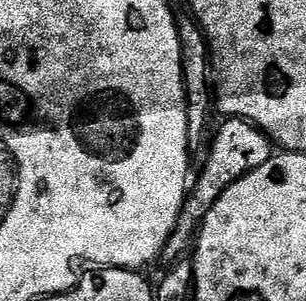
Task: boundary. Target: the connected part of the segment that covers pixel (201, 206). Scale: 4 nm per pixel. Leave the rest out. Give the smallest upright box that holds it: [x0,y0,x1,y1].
[162,116,273,262]

